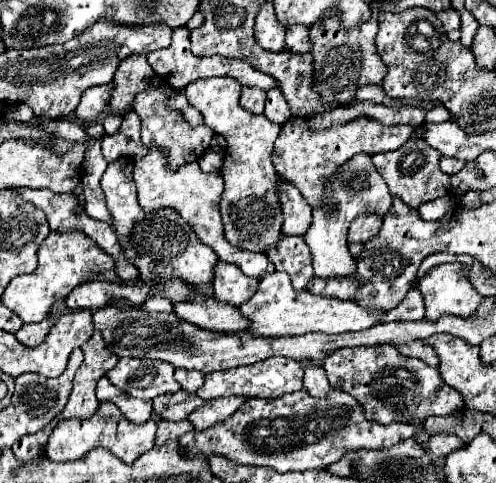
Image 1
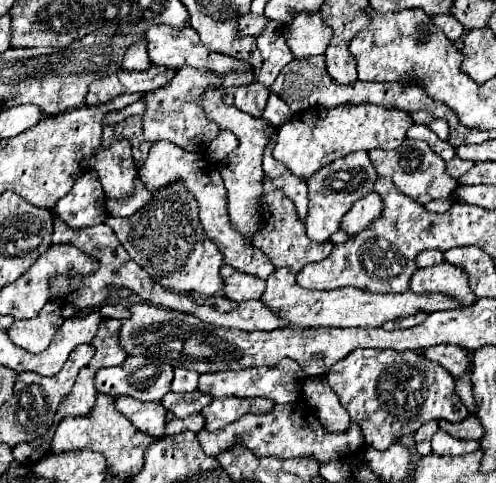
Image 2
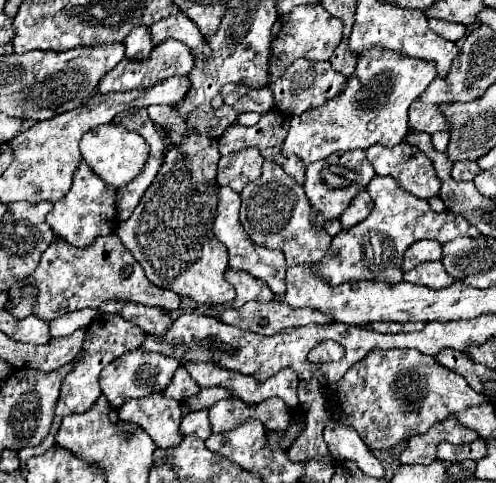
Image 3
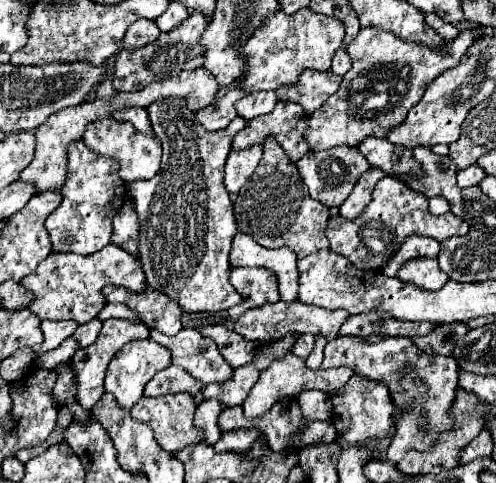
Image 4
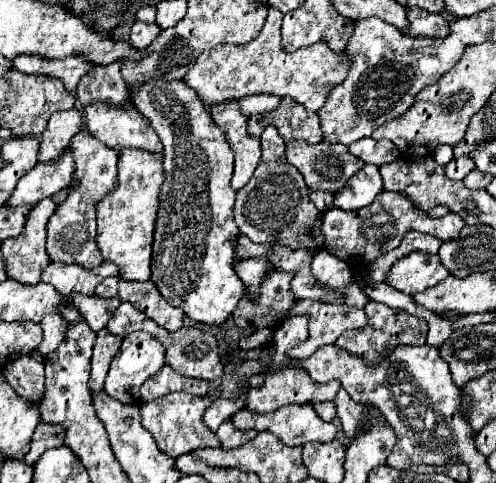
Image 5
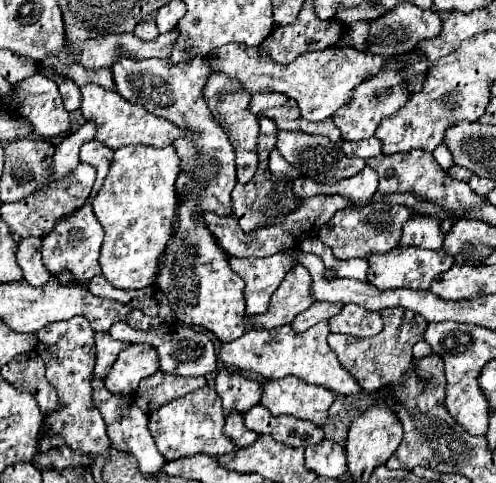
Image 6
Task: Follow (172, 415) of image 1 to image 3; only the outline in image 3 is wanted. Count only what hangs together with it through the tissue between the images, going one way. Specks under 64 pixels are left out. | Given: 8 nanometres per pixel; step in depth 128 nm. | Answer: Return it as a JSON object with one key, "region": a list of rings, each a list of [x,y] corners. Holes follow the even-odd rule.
{"region":[[[212,386],[212,388],[202,388],[196,396],[188,398],[186,404],[190,410],[200,410],[200,408],[210,408],[212,404],[216,404],[218,400],[224,400],[224,398],[232,398],[232,392],[226,388],[220,388],[220,386]]]}

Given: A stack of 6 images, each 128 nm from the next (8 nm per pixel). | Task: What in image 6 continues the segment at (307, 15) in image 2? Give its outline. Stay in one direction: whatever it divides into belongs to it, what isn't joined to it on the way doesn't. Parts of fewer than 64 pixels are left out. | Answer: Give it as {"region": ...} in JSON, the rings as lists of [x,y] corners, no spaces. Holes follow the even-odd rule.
{"region":[[[226,44],[218,48],[210,58],[214,72],[224,72],[248,88],[248,92],[284,92],[288,98],[296,100],[300,112],[306,120],[320,122],[334,116],[336,110],[350,104],[352,92],[364,80],[376,76],[386,64],[386,56],[374,56],[370,52],[358,52],[354,48],[326,48],[320,52],[304,52],[292,64],[276,64],[268,56],[260,56],[258,48],[246,48],[244,44]]]}

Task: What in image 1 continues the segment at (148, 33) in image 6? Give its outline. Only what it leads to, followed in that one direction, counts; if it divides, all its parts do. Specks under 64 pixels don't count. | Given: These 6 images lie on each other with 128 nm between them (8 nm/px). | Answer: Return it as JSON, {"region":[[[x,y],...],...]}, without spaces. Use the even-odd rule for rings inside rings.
{"region":[[[144,54],[128,56],[126,60],[122,60],[122,64],[114,76],[114,94],[110,100],[110,110],[114,114],[126,110],[138,92],[148,90],[150,84],[146,80],[150,76],[154,76],[154,72],[152,72],[150,64],[146,62]]]}

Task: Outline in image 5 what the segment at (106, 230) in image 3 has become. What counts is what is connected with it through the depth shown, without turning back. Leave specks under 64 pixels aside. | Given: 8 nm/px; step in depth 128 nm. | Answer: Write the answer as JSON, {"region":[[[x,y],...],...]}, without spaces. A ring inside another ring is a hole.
{"region":[[[88,130],[76,134],[70,142],[76,160],[74,180],[80,180],[76,188],[72,188],[68,200],[56,208],[52,218],[48,220],[48,256],[52,262],[80,264],[84,268],[96,268],[100,264],[100,250],[96,246],[96,202],[108,194],[116,186],[116,168],[118,168],[118,152],[104,146],[96,140]]]}

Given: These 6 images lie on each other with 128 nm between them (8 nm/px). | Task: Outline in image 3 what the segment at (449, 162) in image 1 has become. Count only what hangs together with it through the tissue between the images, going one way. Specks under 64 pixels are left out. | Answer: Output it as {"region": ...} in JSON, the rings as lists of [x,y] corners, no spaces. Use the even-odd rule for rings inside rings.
{"region":[[[456,162],[452,170],[454,180],[474,180],[474,176],[480,172],[480,166],[476,162]]]}

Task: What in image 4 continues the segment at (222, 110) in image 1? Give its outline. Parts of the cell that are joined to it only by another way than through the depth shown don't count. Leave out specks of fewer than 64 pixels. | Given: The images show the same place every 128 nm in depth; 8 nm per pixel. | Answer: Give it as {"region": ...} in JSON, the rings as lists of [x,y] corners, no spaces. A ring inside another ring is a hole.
{"region":[[[254,144],[254,146],[244,148],[244,150],[232,148],[230,156],[226,160],[226,176],[224,176],[226,190],[238,192],[244,186],[244,182],[252,176],[252,172],[256,170],[260,156],[262,156],[260,144]]]}

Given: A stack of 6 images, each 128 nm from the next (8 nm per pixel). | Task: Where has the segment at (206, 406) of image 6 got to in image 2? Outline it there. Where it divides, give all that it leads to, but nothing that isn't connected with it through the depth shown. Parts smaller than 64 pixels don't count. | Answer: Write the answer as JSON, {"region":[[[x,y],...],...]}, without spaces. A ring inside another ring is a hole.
{"region":[[[120,396],[116,398],[116,408],[140,432],[148,432],[156,440],[164,438],[168,410],[162,406],[162,402],[140,402],[140,400],[132,400],[130,396]]]}

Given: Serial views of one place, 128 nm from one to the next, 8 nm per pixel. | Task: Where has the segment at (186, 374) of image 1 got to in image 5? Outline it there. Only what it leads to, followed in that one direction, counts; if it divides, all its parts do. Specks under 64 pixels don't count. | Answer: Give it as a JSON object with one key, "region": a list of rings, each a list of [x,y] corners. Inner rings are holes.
{"region":[[[168,364],[156,372],[156,376],[150,376],[142,388],[140,388],[140,400],[150,402],[154,398],[162,398],[170,392],[188,392],[196,396],[204,396],[208,392],[208,380],[196,380],[180,376],[178,372],[172,372]]]}

